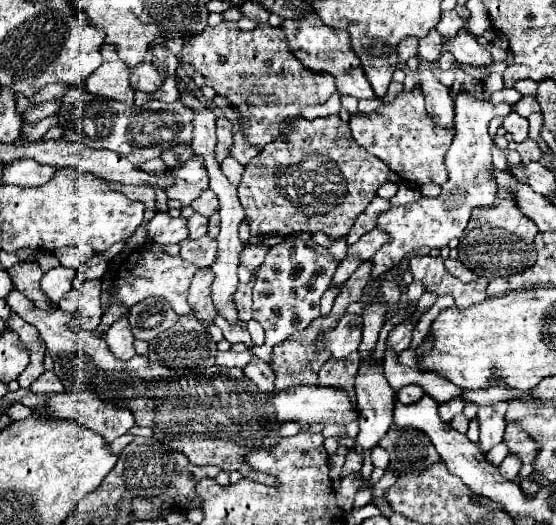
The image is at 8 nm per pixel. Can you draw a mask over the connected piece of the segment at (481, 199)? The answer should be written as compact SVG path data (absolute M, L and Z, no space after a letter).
M462 90L454 98L456 102L456 134L454 142L446 154L446 168L448 168L448 182L442 184L442 192L436 198L422 196L420 200L406 204L406 206L390 206L386 212L378 214L376 228L388 236L388 242L374 254L372 262L372 276L378 278L380 274L394 268L404 254L428 246L428 248L444 248L452 238L460 238L468 220L470 212L476 206L492 206L496 198L496 184L490 176L492 170L492 138L488 134L488 124L494 116L506 116L512 108L504 104L504 108L496 108L492 102L480 100L474 94Z

